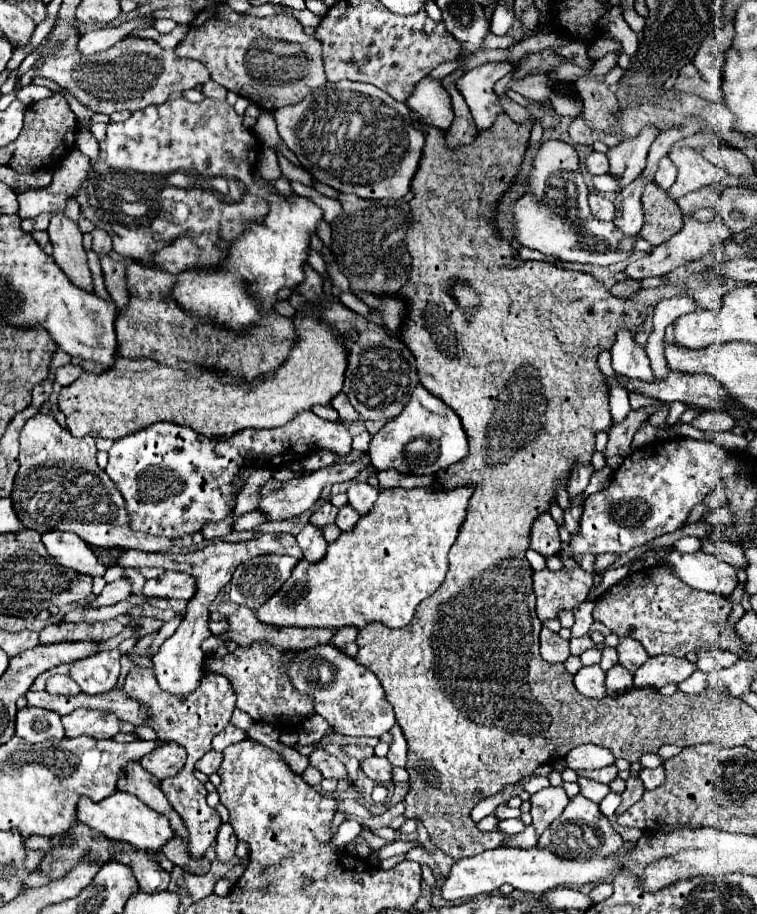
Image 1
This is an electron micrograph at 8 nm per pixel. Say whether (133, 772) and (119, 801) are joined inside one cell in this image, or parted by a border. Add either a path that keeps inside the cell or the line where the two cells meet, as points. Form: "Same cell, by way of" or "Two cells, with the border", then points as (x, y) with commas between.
Two cells, with the border (117, 791), (137, 796), (142, 802), (150, 806), (152, 810), (166, 816), (175, 835)

